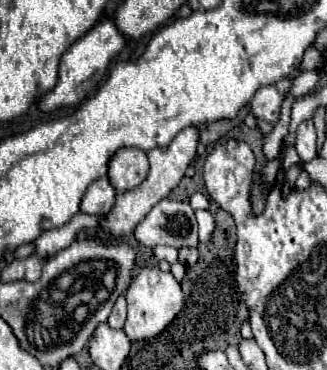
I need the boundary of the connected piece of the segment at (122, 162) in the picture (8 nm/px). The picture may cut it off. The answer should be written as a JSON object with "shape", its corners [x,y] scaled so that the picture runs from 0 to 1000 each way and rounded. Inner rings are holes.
{"shape":[[[367,403],[330,435],[330,484],[355,522],[422,505],[453,473],[453,424],[428,403]]]}

